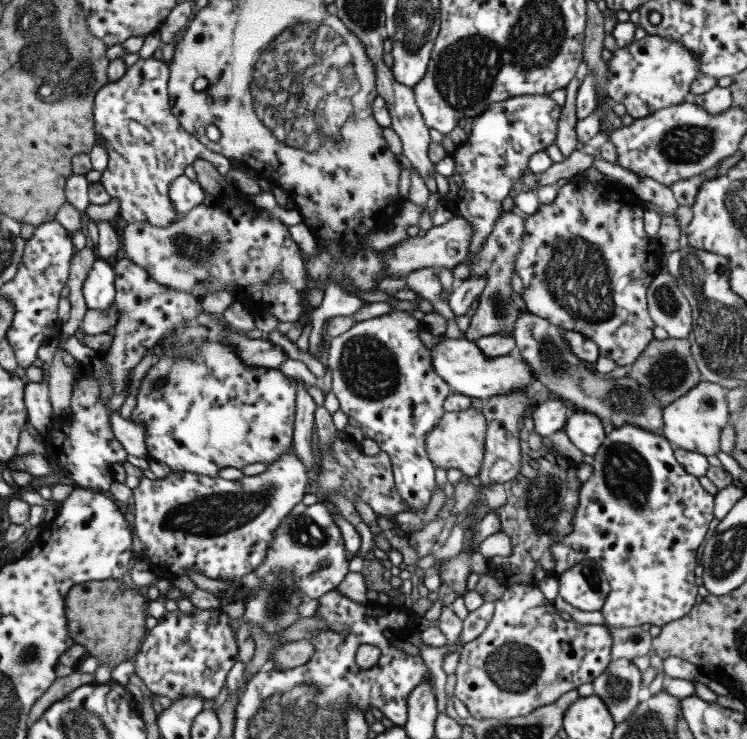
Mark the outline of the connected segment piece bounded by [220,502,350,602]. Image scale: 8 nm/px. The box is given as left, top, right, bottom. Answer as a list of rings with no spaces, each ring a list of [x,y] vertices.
[[[325,502],[312,504],[298,504],[290,515],[286,516],[280,526],[276,528],[276,536],[274,542],[270,544],[264,564],[258,566],[256,570],[252,570],[250,574],[242,576],[238,580],[222,580],[226,584],[234,587],[232,599],[242,600],[246,599],[262,587],[262,577],[266,573],[278,573],[278,571],[294,571],[294,579],[296,579],[296,587],[298,591],[304,595],[304,599],[311,600],[313,598],[320,598],[327,592],[334,590],[350,572],[348,569],[348,552],[346,550],[342,531],[336,525],[334,517],[331,514],[331,507]]]

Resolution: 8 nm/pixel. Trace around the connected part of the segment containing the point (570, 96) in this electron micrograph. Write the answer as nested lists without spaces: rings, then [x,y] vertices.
[[[574,77],[566,86],[567,97],[564,106],[562,106],[562,114],[558,120],[558,132],[556,132],[556,144],[560,148],[564,159],[568,158],[574,150],[577,150],[578,137],[576,137],[575,126],[578,122],[576,117],[577,92],[580,86],[577,77]]]

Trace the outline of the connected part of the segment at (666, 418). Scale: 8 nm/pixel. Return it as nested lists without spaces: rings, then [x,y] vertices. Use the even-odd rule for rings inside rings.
[[[701,380],[694,388],[688,390],[665,406],[663,411],[664,436],[669,442],[674,442],[678,447],[698,452],[704,456],[716,455],[720,452],[720,432],[729,424],[730,410],[726,403],[728,390],[722,385],[706,380]]]

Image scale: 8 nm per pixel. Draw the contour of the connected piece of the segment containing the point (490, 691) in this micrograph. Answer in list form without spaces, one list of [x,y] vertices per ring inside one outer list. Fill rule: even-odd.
[[[511,584],[507,587],[506,591],[504,591],[500,599],[495,602],[493,617],[488,623],[488,626],[484,629],[484,632],[482,632],[478,638],[474,638],[474,640],[471,640],[461,647],[459,663],[455,670],[456,687],[454,696],[466,705],[470,715],[477,720],[499,719],[502,721],[521,718],[530,715],[530,712],[533,712],[536,708],[552,704],[552,702],[560,698],[562,694],[566,694],[566,692],[574,690],[574,688],[577,689],[580,684],[592,683],[594,678],[598,678],[613,660],[610,648],[612,648],[612,635],[610,635],[610,631],[608,631],[604,625],[581,625],[580,623],[574,622],[574,620],[566,621],[562,619],[553,601],[548,600],[537,585]]]

